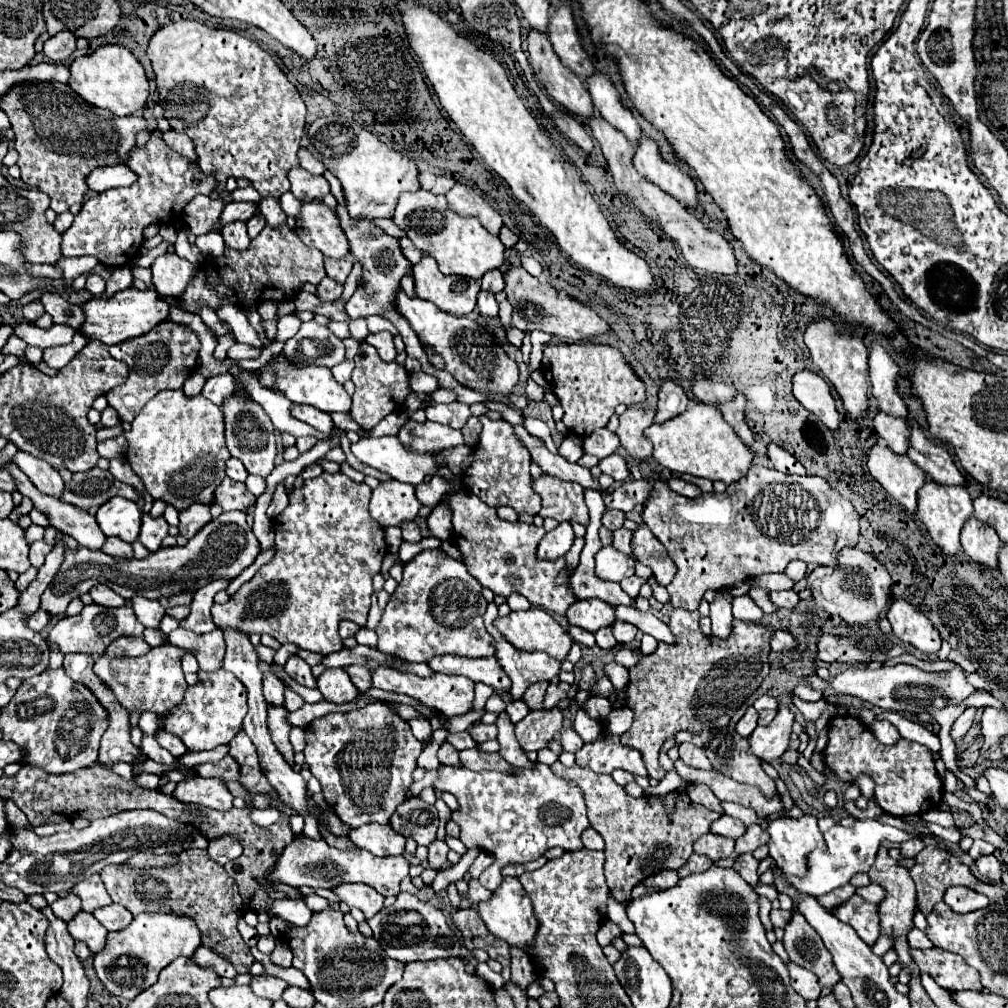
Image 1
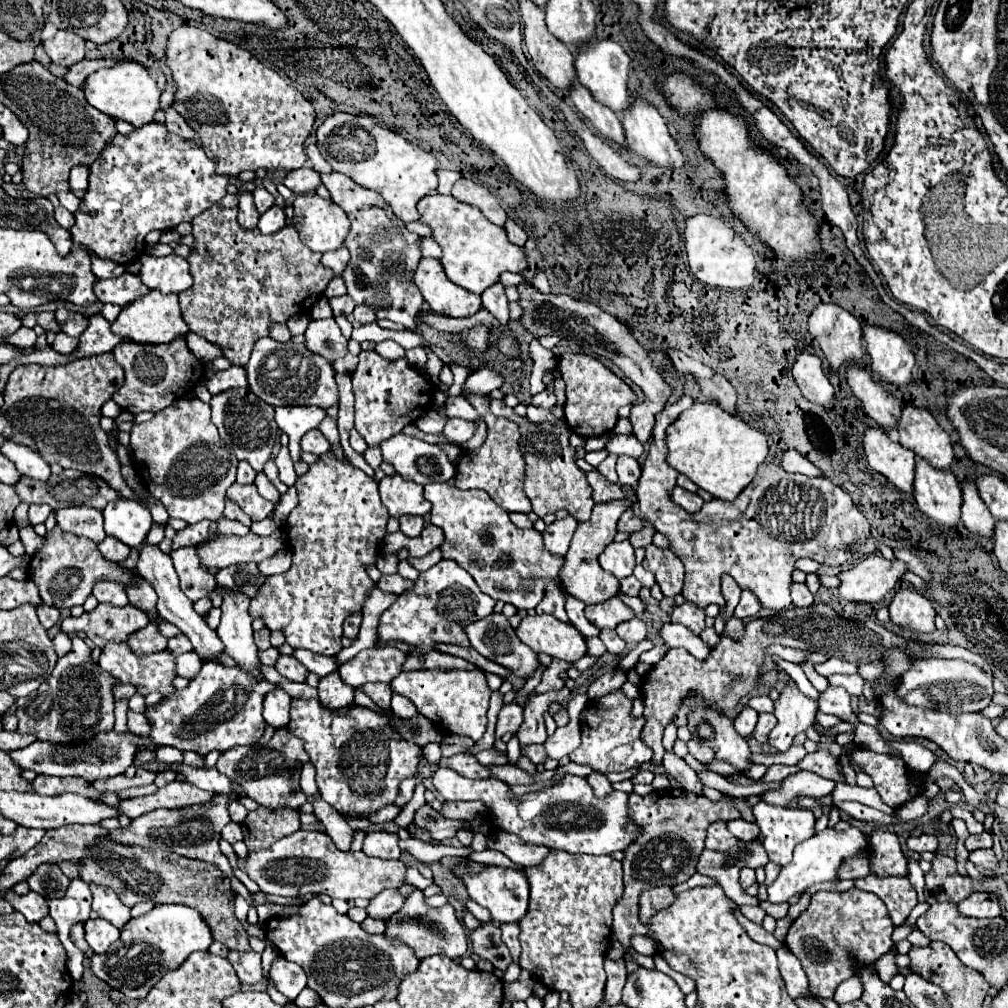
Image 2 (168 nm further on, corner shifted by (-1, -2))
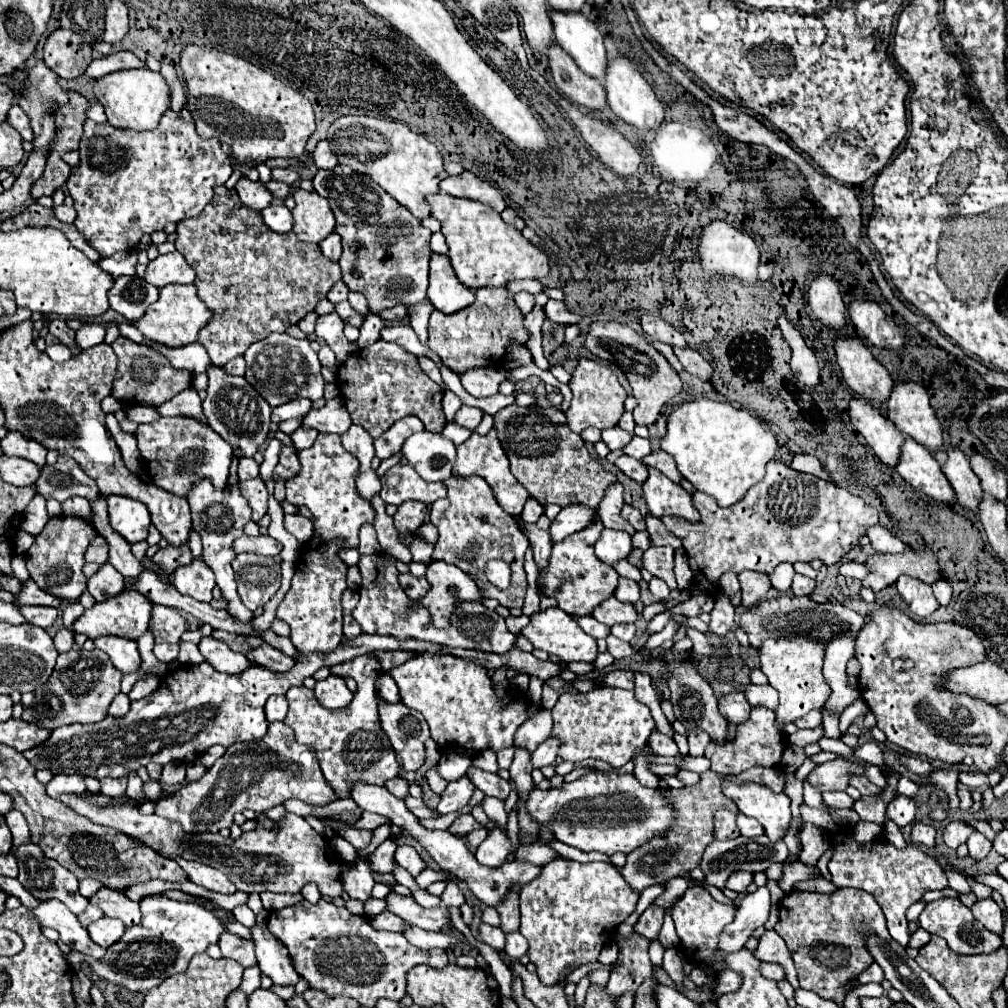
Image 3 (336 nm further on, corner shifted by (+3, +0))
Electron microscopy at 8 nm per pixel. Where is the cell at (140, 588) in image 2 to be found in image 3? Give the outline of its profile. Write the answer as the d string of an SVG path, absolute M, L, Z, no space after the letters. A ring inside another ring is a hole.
M104 495L92 503L94 505L94 515L98 517L98 533L102 537L106 537L108 545L110 545L110 557L108 561L114 565L114 569L124 575L124 579L136 579L144 569L140 565L140 561L132 555L130 551L130 543L126 539L122 539L118 533L114 533L114 529L110 529L110 523L106 521L106 501Z

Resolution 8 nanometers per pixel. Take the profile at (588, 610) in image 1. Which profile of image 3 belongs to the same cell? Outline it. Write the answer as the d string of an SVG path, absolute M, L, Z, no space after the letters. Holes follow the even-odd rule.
M610 597L592 611L592 617L596 621L612 627L616 623L634 623L638 615L636 615L636 609L632 603L622 603L616 597Z

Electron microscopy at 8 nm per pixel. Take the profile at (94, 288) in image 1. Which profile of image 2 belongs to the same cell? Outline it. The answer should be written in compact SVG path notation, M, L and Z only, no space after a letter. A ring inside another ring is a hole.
M126 271L116 279L98 279L98 283L94 285L94 293L102 303L126 307L134 303L134 299L146 295L148 291L144 289L144 283L138 279L138 275Z

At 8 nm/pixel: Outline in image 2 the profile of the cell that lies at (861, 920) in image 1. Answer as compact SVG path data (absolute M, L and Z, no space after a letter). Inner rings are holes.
M856 887L838 893L838 891L816 891L810 897L810 907L806 911L802 911L790 925L788 935L786 935L786 947L800 959L806 975L808 975L808 983L810 983L810 991L820 995L820 997L832 997L834 989L848 977L854 975L854 965L872 965L876 963L882 955L890 953L894 949L894 941L892 941L892 931L894 925L890 923L886 905L882 903L880 897L876 897L874 893L866 893L860 891Z

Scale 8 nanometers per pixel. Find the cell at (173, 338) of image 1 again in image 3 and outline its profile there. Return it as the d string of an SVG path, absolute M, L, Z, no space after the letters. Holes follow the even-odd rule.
M118 337L112 343L112 349L118 357L118 373L116 373L116 381L112 387L112 397L122 403L158 407L164 401L178 395L180 391L190 387L192 373L186 369L174 369L162 353L158 353L156 349L148 345L138 345L126 337Z

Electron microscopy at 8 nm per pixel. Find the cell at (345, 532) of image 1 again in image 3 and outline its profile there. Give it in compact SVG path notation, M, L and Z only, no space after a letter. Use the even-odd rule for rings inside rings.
M318 435L316 443L310 449L298 451L300 457L300 473L286 481L286 501L294 505L306 505L314 517L314 535L310 541L304 543L296 575L292 577L292 587L286 593L284 601L276 609L276 617L290 625L290 639L300 653L330 653L342 641L342 593L348 589L346 585L346 571L348 565L340 559L342 549L358 549L358 531L364 523L374 523L376 511L368 499L364 499L356 489L358 477L358 459L350 455L342 443L340 435Z

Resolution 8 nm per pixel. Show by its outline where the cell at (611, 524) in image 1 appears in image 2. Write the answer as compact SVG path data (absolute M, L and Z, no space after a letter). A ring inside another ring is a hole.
M632 507L626 509L626 513L622 513L620 521L618 521L618 531L628 531L628 533L636 533L644 527L644 521L640 517L636 517L636 513L632 511Z

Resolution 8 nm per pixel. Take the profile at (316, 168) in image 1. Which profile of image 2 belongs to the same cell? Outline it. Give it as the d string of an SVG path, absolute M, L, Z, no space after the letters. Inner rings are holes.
M310 145L310 147L306 149L306 155L308 155L308 165L310 165L314 171L318 171L318 173L332 173L330 163L320 155L320 151L318 151L316 145Z

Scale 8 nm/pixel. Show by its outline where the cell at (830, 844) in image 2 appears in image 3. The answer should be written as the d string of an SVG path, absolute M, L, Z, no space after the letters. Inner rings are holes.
M766 885L758 887L754 893L748 893L740 901L734 921L726 925L722 931L720 937L722 949L726 949L726 953L742 949L752 931L768 921L768 911L770 911L770 889Z

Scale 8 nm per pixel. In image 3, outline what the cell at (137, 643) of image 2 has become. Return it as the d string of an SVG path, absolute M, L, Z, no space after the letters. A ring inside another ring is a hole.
M152 605L150 633L156 643L178 643L180 635L186 631L186 617L172 607Z

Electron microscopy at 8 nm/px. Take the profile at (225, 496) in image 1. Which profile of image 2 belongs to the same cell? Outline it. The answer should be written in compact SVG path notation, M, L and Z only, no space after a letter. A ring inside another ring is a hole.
M234 483L230 489L228 489L228 497L240 505L240 509L252 519L252 521L262 521L266 517L270 517L272 509L274 509L274 503L266 501L260 497L256 485L240 485L240 483Z

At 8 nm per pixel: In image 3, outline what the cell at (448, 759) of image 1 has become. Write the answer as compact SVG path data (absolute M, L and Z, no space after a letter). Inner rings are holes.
M470 767L466 777L484 793L484 795L492 795L492 797L498 797L498 799L506 799L508 793L510 793L510 785L508 781L504 781L498 773L488 773L488 771L482 771L478 767Z

